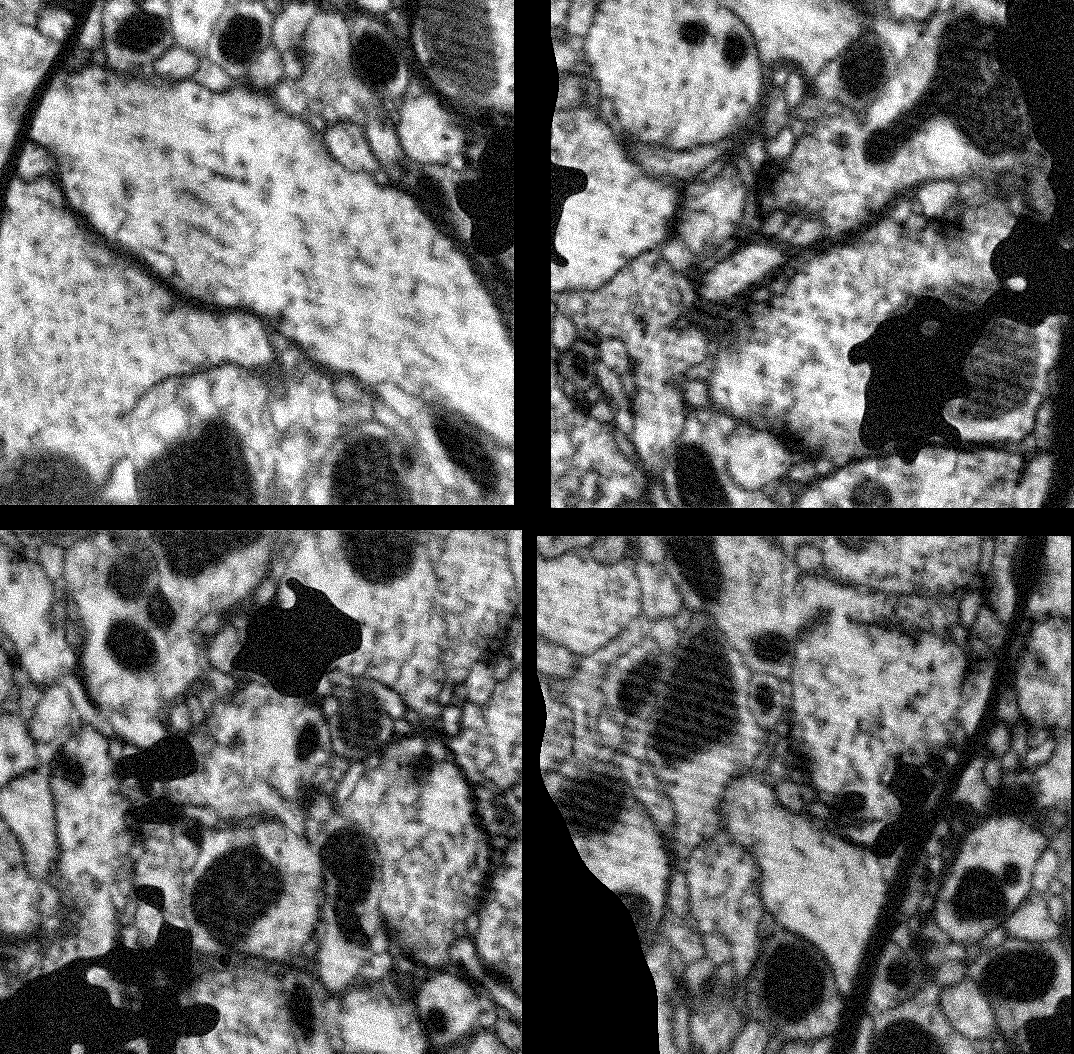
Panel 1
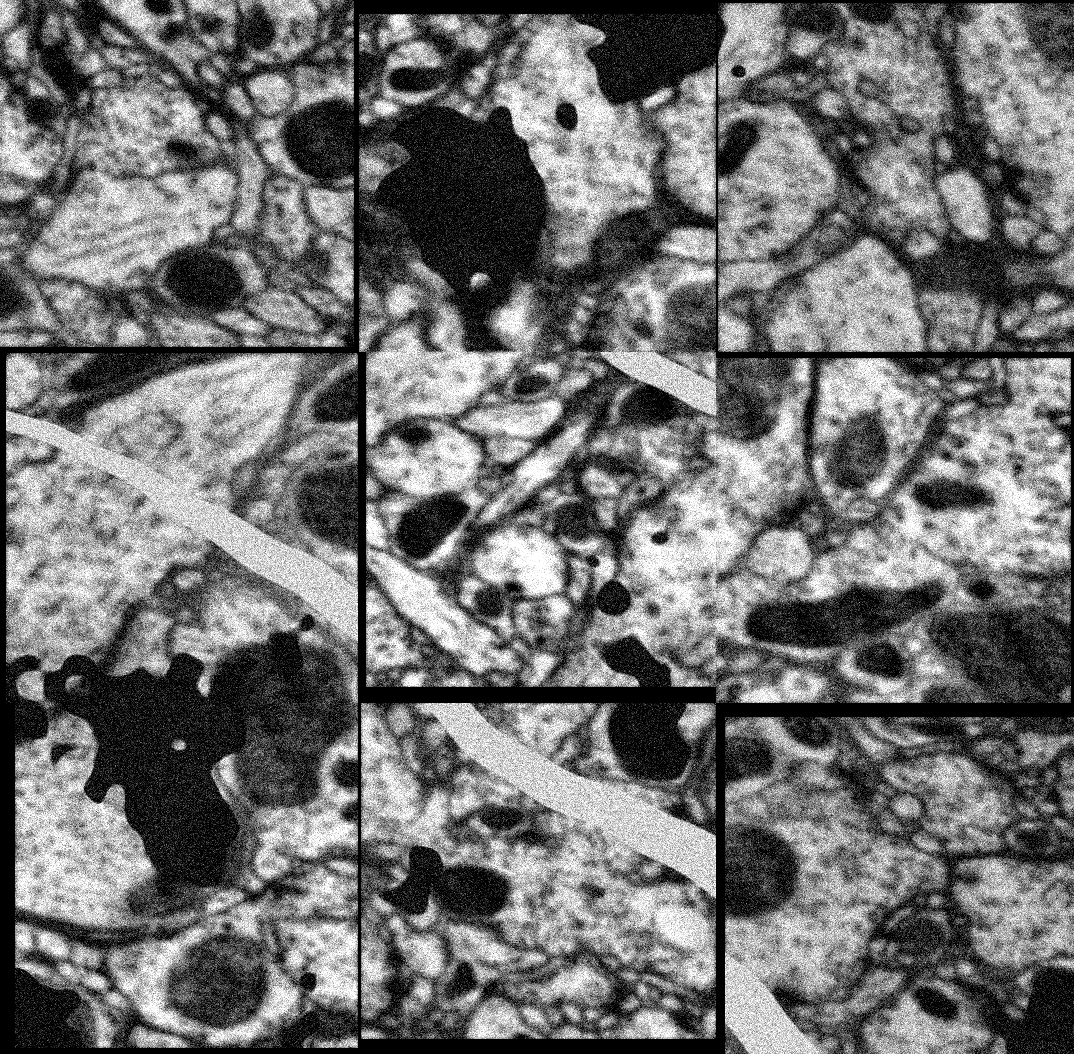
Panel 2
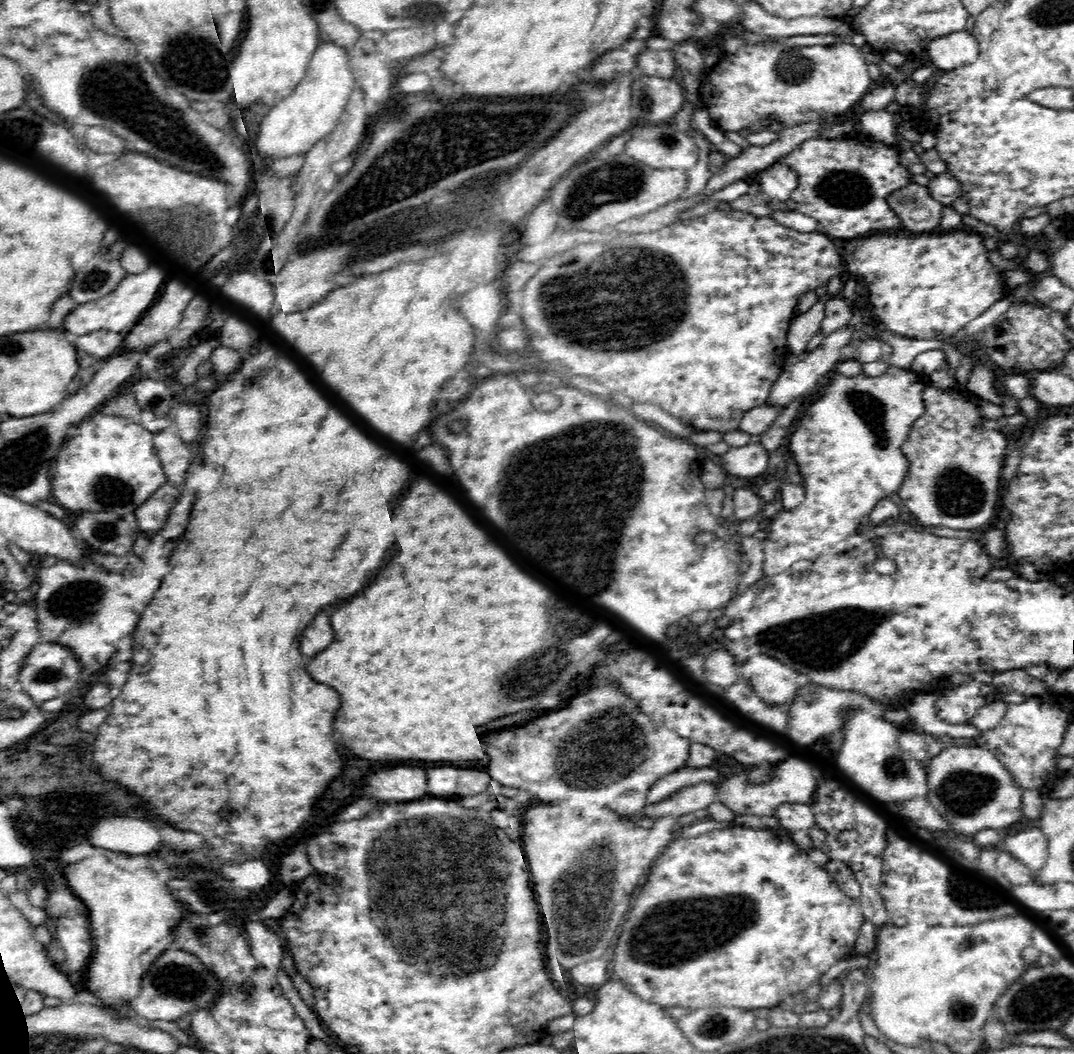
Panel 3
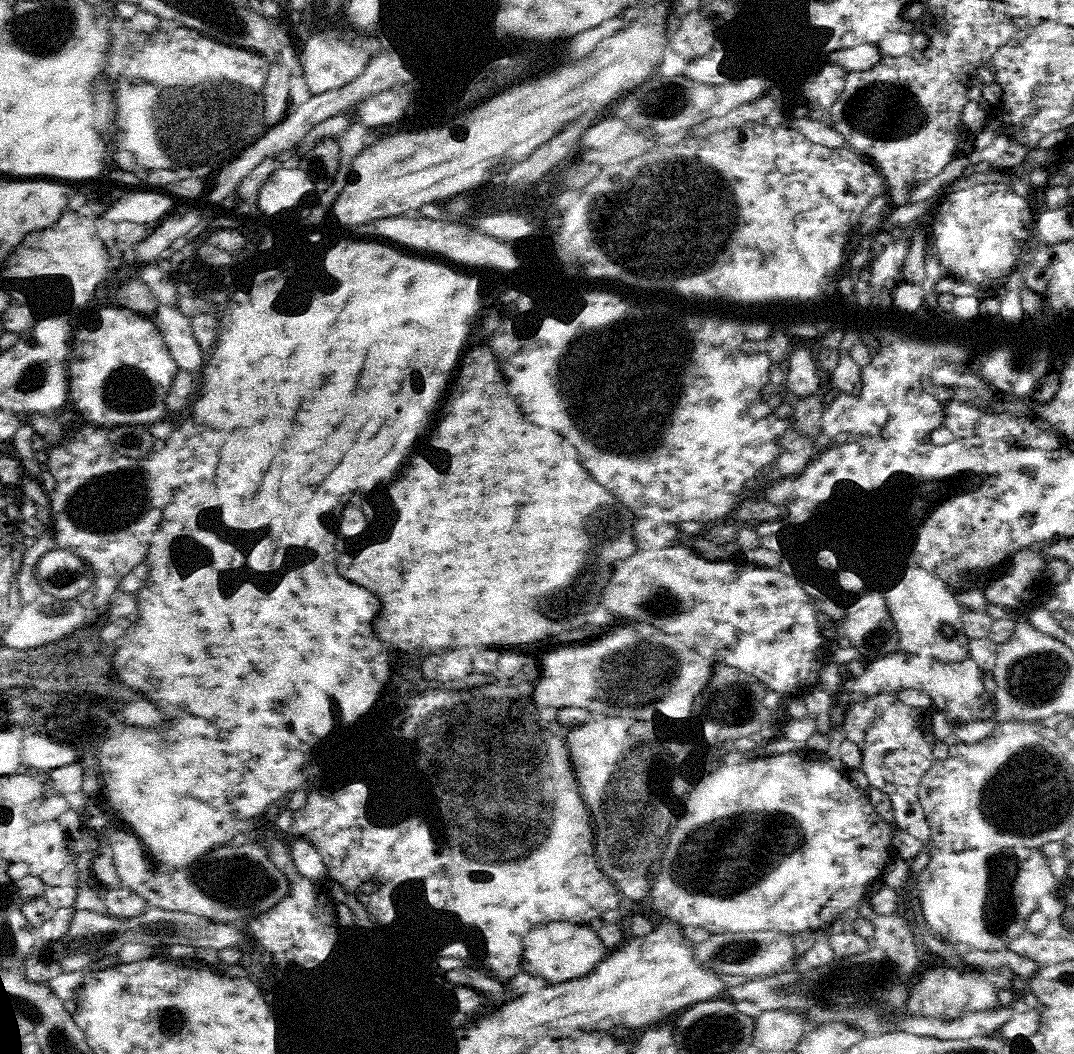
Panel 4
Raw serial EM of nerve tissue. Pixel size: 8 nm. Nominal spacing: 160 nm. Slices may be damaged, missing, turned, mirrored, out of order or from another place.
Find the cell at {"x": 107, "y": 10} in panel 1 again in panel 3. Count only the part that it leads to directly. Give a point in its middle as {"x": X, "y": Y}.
{"x": 151, "y": 517}

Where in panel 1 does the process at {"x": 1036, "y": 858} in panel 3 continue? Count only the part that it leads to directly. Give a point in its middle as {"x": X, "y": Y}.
{"x": 971, "y": 1015}

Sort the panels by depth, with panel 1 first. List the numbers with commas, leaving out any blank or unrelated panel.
1, 2, 3, 4

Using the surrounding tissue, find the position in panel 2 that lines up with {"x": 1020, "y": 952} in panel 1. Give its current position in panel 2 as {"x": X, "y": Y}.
{"x": 239, "y": 17}

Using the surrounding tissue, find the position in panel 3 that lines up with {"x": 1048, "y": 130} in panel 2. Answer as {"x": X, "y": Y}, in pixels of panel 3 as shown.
{"x": 418, "y": 1032}

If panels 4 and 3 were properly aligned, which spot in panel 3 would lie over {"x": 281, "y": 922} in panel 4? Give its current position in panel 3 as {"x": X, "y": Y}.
{"x": 238, "y": 1033}

